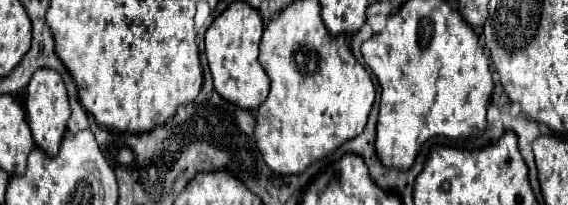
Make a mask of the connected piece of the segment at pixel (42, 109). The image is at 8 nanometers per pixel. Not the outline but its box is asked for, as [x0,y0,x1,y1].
[25,68,71,156]

